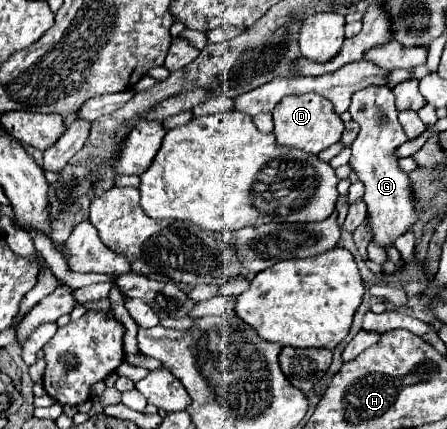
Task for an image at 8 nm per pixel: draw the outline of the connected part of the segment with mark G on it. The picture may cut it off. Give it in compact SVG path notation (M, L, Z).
M368 86L352 94L352 102L348 108L352 120L360 126L356 140L352 142L352 158L350 166L356 172L358 180L364 184L364 202L368 206L368 230L372 240L386 248L392 246L394 240L406 234L418 222L418 208L414 202L412 182L406 172L398 166L398 156L394 154L398 146L402 146L408 138L398 122L398 110L394 106L394 94L388 86Z

